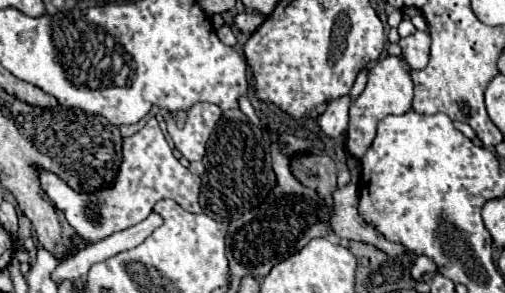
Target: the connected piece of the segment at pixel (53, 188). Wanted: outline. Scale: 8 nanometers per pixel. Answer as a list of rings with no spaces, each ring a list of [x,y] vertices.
[[[151,117],[139,133],[123,139],[123,161],[119,165],[119,173],[115,175],[115,185],[101,187],[95,193],[79,193],[71,189],[55,173],[49,173],[45,169],[37,169],[37,173],[39,173],[41,189],[55,203],[55,207],[63,211],[69,225],[75,229],[77,233],[75,249],[77,251],[91,243],[103,241],[105,237],[117,231],[123,231],[123,229],[129,229],[141,223],[151,213],[153,205],[161,199],[173,199],[189,213],[201,211],[197,203],[201,179],[199,175],[193,175],[187,167],[183,167],[177,161],[155,117]]]

